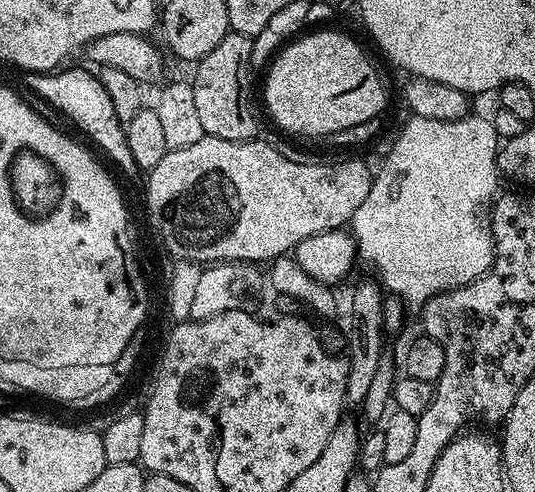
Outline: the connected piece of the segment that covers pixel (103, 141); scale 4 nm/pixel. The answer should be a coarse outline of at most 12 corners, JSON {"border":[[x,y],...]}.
{"border":[[82,68],[27,73],[124,172],[140,176],[125,125],[99,77]]}

